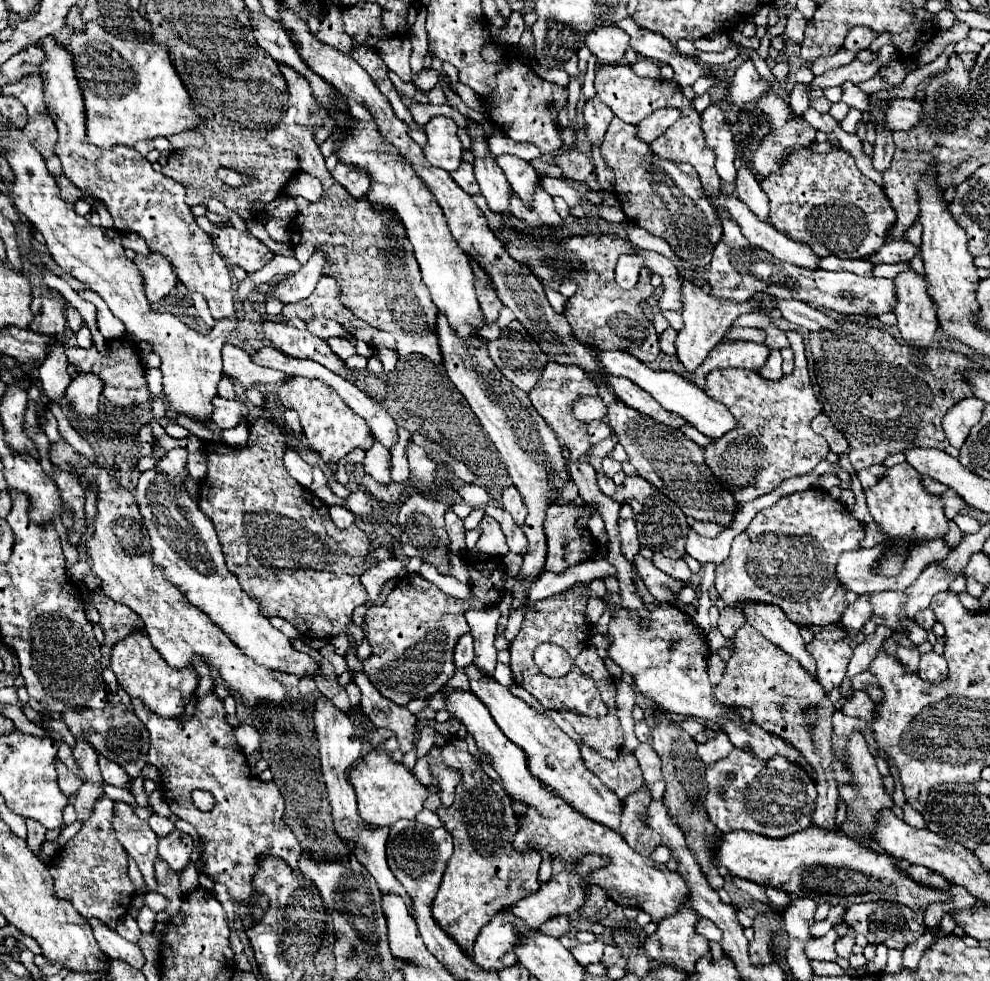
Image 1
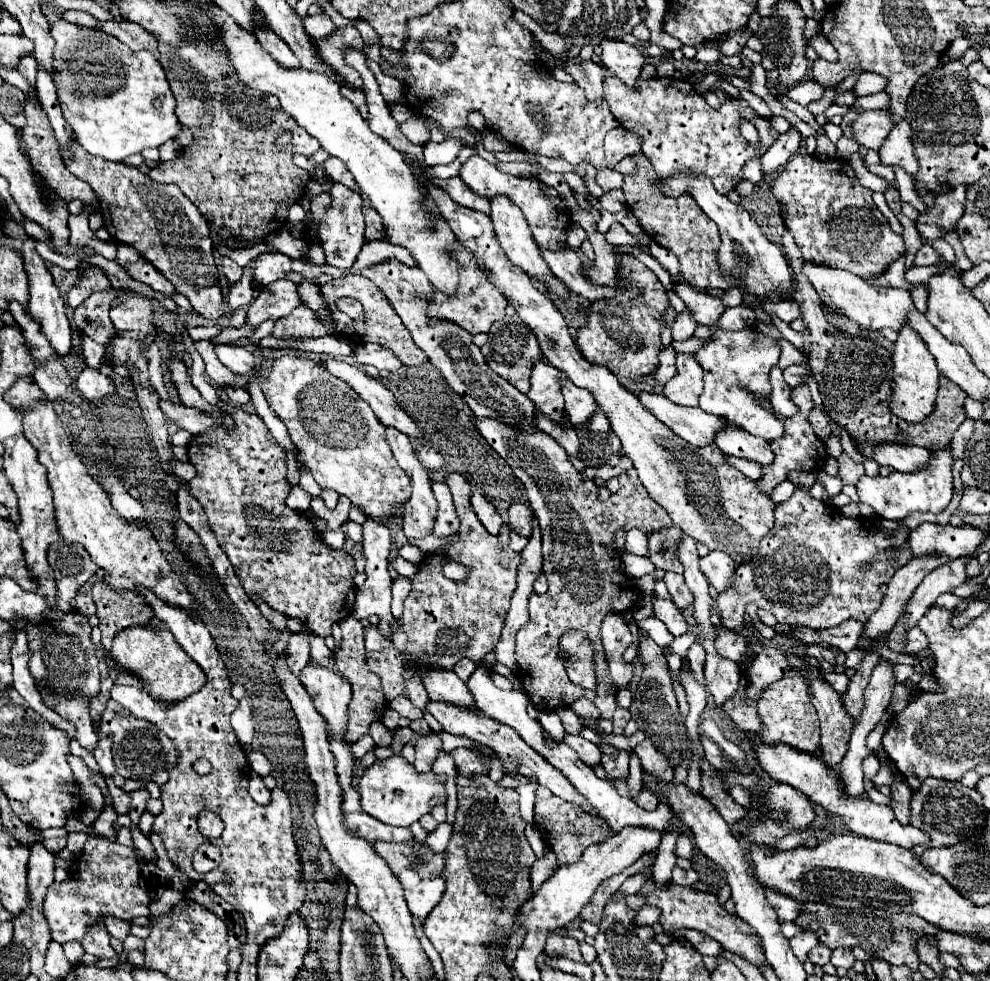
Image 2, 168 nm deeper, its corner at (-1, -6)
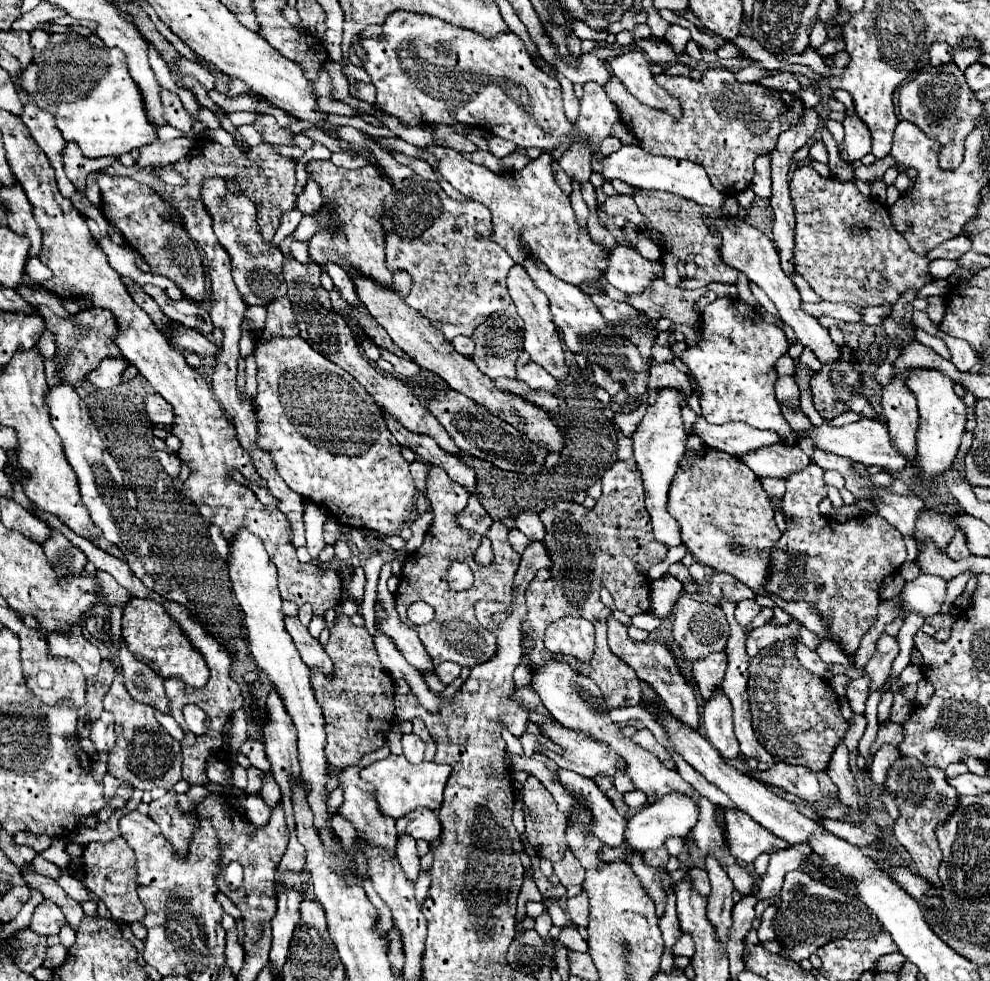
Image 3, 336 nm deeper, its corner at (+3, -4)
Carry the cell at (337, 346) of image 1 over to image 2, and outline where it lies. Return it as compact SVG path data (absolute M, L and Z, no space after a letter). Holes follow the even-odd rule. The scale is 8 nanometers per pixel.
M373 343L359 345L353 353L353 359L357 365L375 365L379 371L381 369L397 371L401 367L401 363L395 359L395 355L391 351L387 351L385 347L373 345Z

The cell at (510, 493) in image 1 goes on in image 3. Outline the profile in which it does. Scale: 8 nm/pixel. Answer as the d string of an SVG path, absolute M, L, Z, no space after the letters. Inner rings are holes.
M519 513L519 517L515 519L515 525L519 531L523 531L529 537L529 541L543 541L545 539L545 527L543 527L539 515Z

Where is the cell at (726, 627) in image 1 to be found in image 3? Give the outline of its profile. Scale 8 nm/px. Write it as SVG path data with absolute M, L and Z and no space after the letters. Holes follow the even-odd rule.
M723 651L719 653L711 653L709 657L705 657L703 661L697 661L691 669L693 675L693 683L699 689L701 701L709 701L713 697L713 693L719 689L723 675L725 675L725 667L727 667L727 657Z

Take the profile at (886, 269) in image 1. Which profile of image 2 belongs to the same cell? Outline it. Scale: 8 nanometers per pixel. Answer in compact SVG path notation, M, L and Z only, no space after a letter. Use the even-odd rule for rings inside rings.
M911 267L905 271L905 281L909 285L917 285L917 283L925 283L931 275L935 275L935 271L939 271L939 267Z

